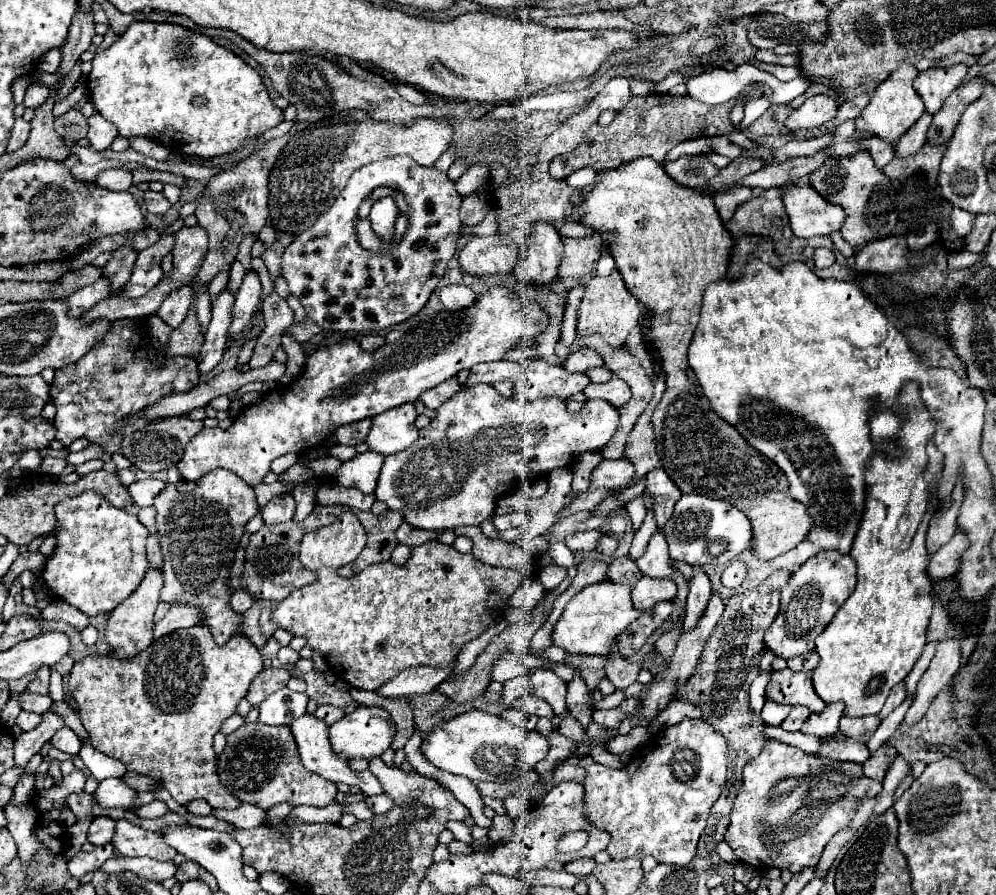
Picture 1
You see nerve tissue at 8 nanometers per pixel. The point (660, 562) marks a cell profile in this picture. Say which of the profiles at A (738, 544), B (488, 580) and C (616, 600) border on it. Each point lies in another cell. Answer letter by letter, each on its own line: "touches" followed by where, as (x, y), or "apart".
A: touches (667, 545)
B: apart
C: apart

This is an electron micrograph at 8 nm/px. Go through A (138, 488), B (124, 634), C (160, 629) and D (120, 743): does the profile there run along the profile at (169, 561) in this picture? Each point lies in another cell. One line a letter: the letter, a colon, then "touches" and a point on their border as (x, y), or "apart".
A: touches (158, 494)
B: touches (163, 584)
C: touches (191, 605)
D: touches (214, 638)

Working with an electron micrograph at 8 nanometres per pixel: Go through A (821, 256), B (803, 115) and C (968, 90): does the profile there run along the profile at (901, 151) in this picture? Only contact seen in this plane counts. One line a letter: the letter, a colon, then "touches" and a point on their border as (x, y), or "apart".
A: apart
B: apart
C: touches (928, 128)

